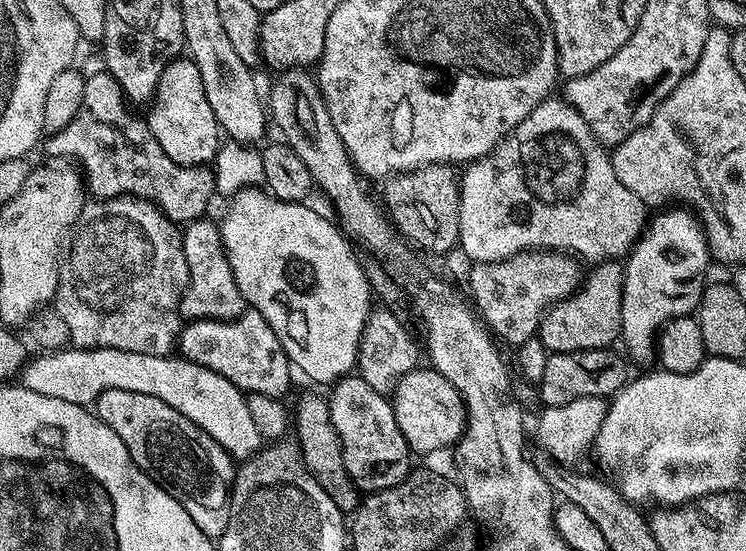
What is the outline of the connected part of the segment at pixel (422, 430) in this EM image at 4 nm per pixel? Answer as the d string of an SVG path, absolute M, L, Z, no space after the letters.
M417 366L396 381L390 399L398 430L402 430L413 453L440 452L448 447L451 449L464 435L466 417L460 391L446 382L446 378L442 378L442 374L438 374L431 366Z

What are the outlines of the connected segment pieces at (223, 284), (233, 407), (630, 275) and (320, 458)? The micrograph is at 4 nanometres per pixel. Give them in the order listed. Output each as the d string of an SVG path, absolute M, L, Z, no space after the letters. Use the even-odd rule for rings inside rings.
M201 218L191 221L183 229L182 235L188 267L188 286L180 300L181 317L191 322L194 320L236 320L244 315L246 311L244 296L238 290L238 282L234 282L234 274L230 270L228 255L224 252L219 227L215 223L212 225L208 218Z
M75 346L37 356L37 360L29 359L22 369L23 387L34 390L34 394L46 394L46 398L62 398L62 402L92 406L106 390L130 390L158 398L166 402L166 406L178 410L178 414L194 422L194 426L210 434L218 446L228 451L233 461L249 460L262 447L258 430L250 418L245 393L240 393L236 385L239 383L225 373L207 368L205 364L195 364L193 360L176 354L155 356L134 354L130 350Z
M664 210L661 216L651 217L650 223L647 225L646 231L641 235L640 239L632 246L631 252L626 257L624 264L624 289L622 290L622 326L620 327L620 335L622 337L622 345L624 344L623 351L626 353L627 359L633 365L648 364L657 359L658 356L658 333L663 329L665 324L671 320L677 320L683 316L692 316L700 306L700 299L703 296L706 279L704 279L704 271L707 270L708 264L710 265L710 253L708 251L708 244L704 241L704 232L699 225L699 221L693 216L691 211L688 212L668 212L672 210Z
M322 395L304 396L294 408L294 439L300 445L302 462L306 462L306 470L330 494L330 498L345 514L355 513L361 499L361 493L352 483L350 474L346 470L346 462L342 458L342 438L338 438L338 430L334 430L334 424L330 422L328 401Z

